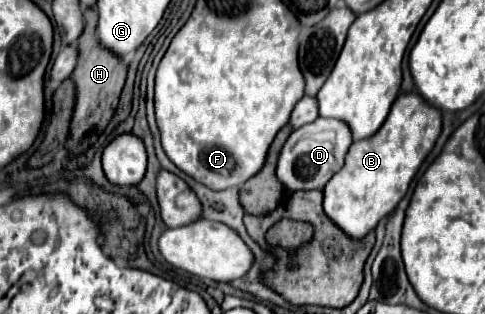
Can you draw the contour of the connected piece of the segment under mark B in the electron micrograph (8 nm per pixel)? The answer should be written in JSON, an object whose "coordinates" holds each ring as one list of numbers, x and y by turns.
{"coordinates":[[417,93,399,95,389,111,385,125,379,133,369,139,351,145,345,167,335,173,329,185,323,189,325,215,339,227,347,237,363,239,377,223,389,217,399,201,405,197,415,173,433,149,441,133,441,113,425,105]]}

